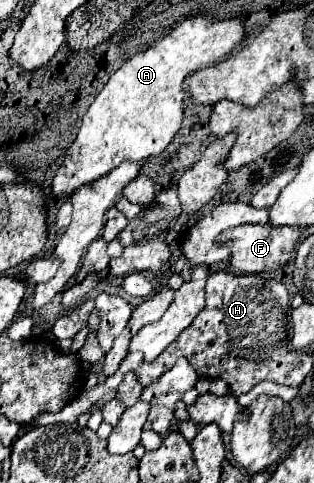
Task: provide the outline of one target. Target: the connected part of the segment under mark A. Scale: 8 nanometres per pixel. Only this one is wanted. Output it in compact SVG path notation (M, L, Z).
M195 16L183 20L147 50L127 58L121 68L109 76L95 102L81 116L77 136L67 148L63 164L51 180L53 196L69 196L77 188L109 174L125 160L143 162L161 154L181 128L185 100L183 78L219 62L243 40L243 36L243 24L237 18L217 20Z

